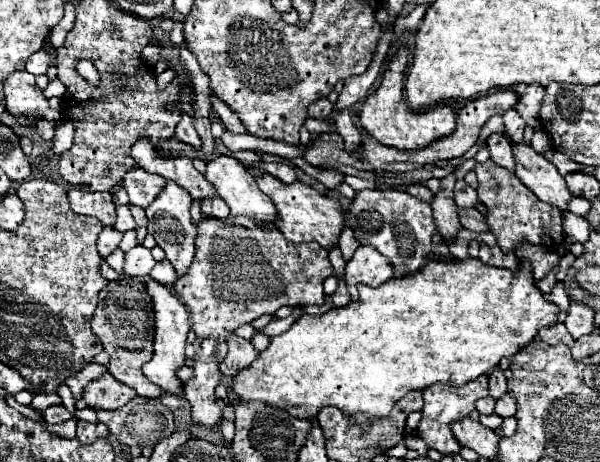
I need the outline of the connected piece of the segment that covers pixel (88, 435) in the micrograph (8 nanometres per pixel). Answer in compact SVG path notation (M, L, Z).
M78 420L78 440L82 444L92 444L100 436L108 436L108 428L102 422L90 424L90 422Z

